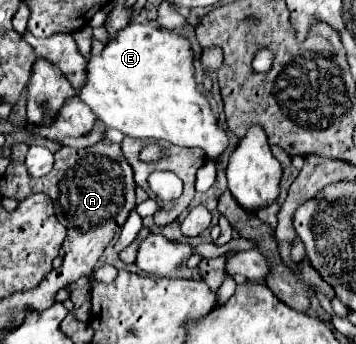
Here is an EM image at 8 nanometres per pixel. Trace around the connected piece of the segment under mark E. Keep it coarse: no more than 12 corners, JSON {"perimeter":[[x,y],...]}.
{"perimeter":[[129,24],[75,92],[125,136],[203,148],[227,134],[187,38]]}

